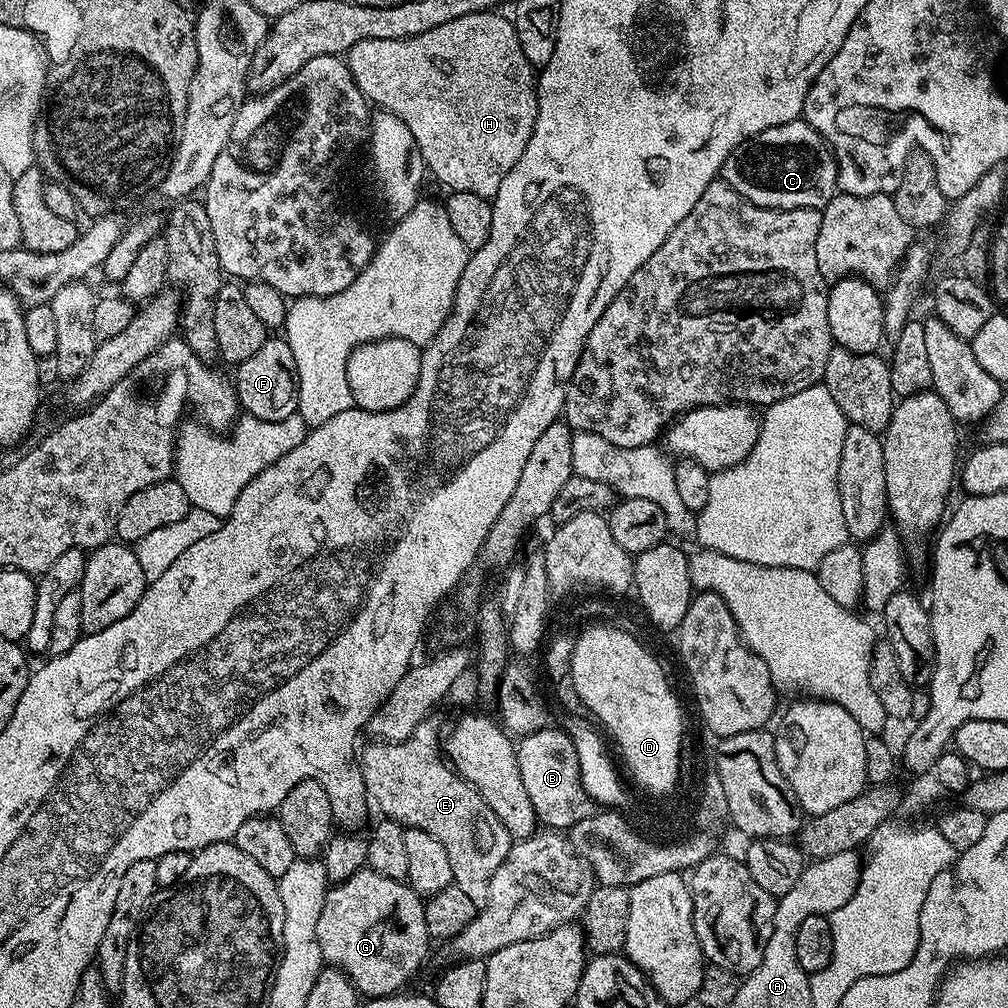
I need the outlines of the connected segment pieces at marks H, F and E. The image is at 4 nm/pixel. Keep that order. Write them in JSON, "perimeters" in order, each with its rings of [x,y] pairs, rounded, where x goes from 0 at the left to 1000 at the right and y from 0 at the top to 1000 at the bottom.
{"perimeters":[[[[492,10],[462,14],[402,40],[355,42],[343,54],[343,63],[355,89],[374,108],[391,113],[407,127],[411,141],[417,146],[422,168],[428,174],[430,171],[448,190],[491,194],[494,185],[498,185],[498,177],[518,157],[518,149],[522,149],[522,141],[526,141],[530,129],[534,113],[533,76],[522,54],[518,54],[511,23],[496,14]]],[[[267,335],[244,359],[233,362],[234,394],[245,412],[264,419],[276,419],[295,410],[297,403],[297,375],[291,348],[282,335]]],[[[429,712],[416,718],[409,728],[394,738],[369,736],[365,743],[356,747],[357,763],[365,781],[365,792],[370,799],[377,801],[378,811],[393,813],[402,821],[423,823],[423,827],[431,827],[438,839],[442,839],[442,848],[446,851],[448,875],[459,883],[466,895],[479,899],[486,887],[486,871],[490,871],[490,863],[498,859],[502,847],[508,842],[509,831],[494,815],[490,804],[482,800],[478,788],[466,776],[459,774],[451,762],[444,757],[438,745],[438,726]]]]}

